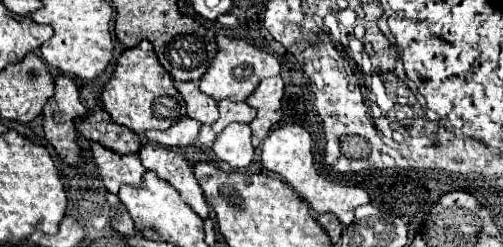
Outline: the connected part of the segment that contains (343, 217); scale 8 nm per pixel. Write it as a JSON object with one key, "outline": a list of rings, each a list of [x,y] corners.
{"outline":[[[282,125],[274,129],[266,141],[262,143],[262,165],[284,177],[284,181],[296,191],[296,195],[306,201],[316,213],[334,213],[344,225],[354,221],[354,211],[360,205],[370,203],[370,195],[362,187],[350,187],[350,185],[336,185],[334,181],[324,179],[312,159],[312,135],[302,125]]]}

